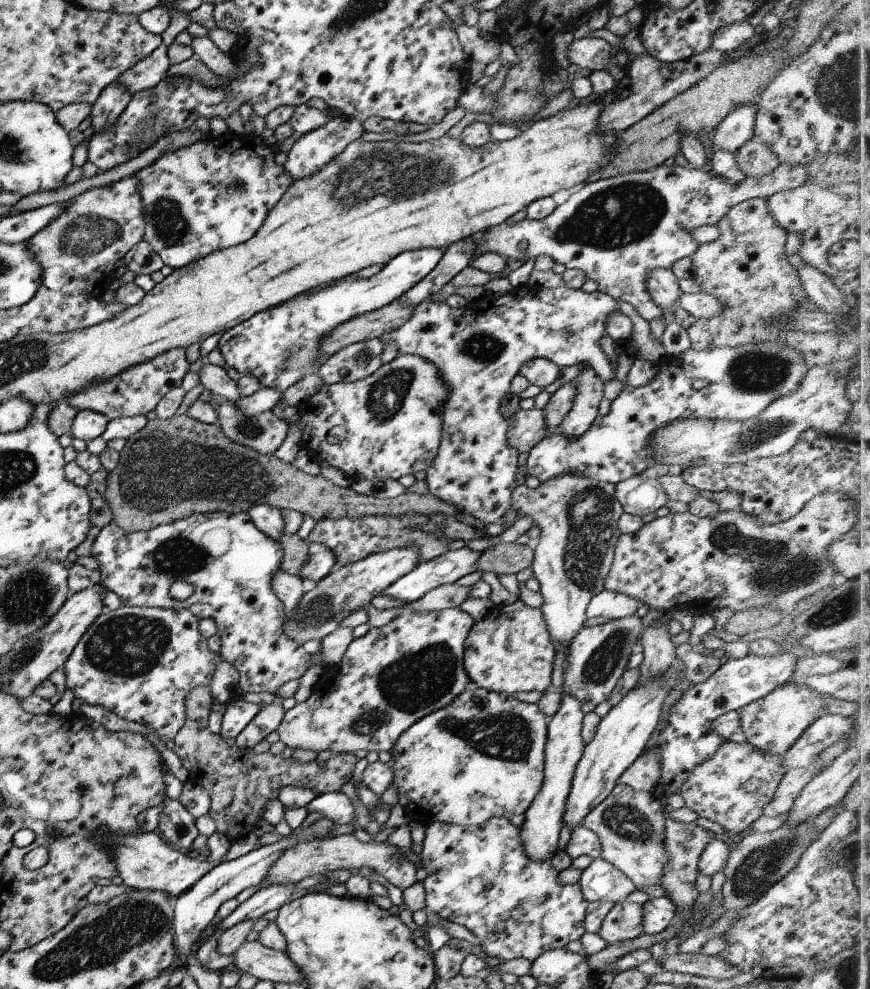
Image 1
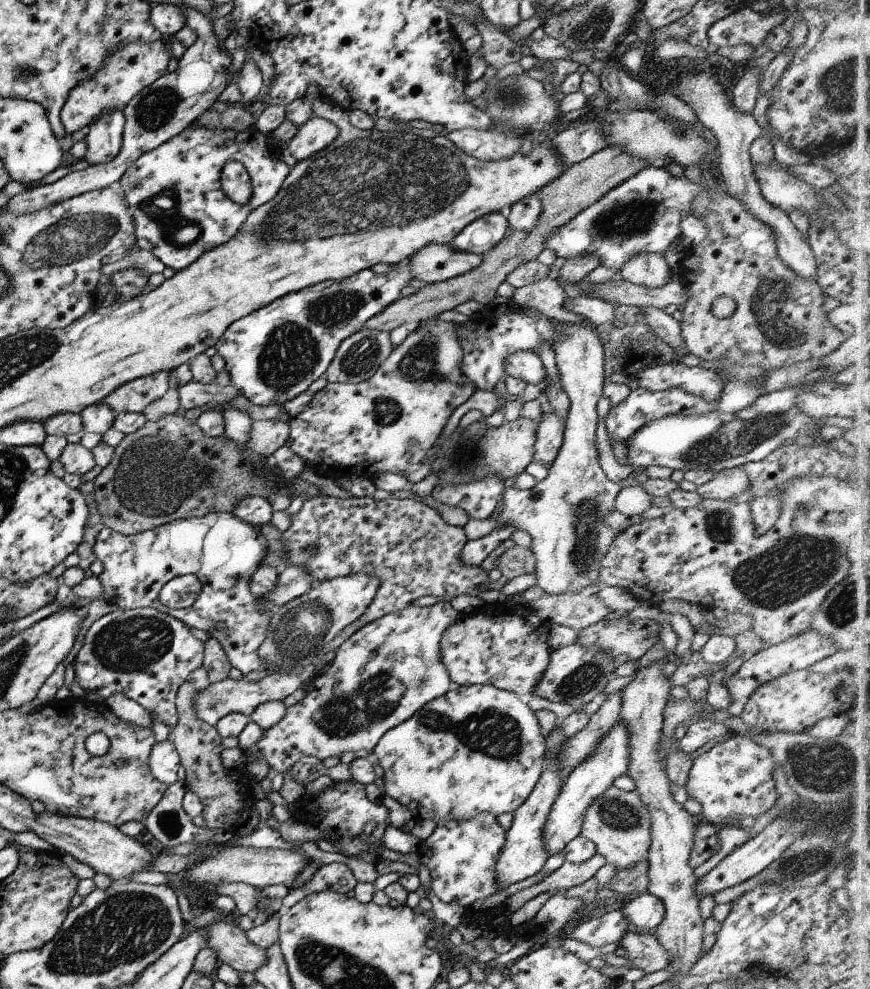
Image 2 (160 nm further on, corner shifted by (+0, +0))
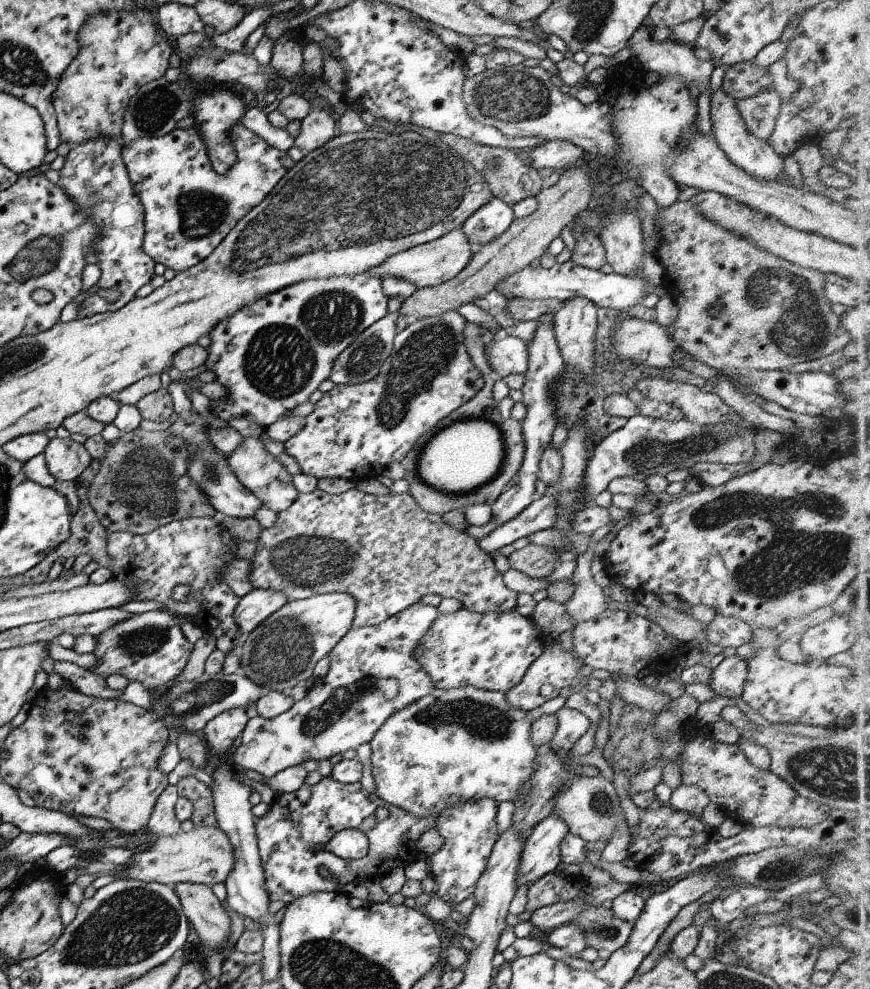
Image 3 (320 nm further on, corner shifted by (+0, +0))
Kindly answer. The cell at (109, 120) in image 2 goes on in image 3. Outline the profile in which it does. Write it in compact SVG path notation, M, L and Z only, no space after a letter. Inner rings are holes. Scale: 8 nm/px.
M112 139L86 140L75 145L66 154L63 165L58 170L56 185L84 213L90 222L100 229L92 252L97 257L96 266L100 270L97 288L119 288L119 300L107 304L97 296L87 295L79 303L77 318L90 317L97 313L106 313L125 306L138 288L147 284L154 276L152 258L142 250L144 235L144 214L142 206L133 192L131 181L126 173L121 156L121 145Z

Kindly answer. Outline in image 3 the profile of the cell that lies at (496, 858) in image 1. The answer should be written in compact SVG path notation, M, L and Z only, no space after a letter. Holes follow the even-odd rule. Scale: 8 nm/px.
M483 797L476 801L462 802L437 815L434 828L443 838L443 845L425 862L428 875L435 884L434 895L451 906L471 897L474 884L485 868L486 858L499 836L494 822L496 805L493 799Z

